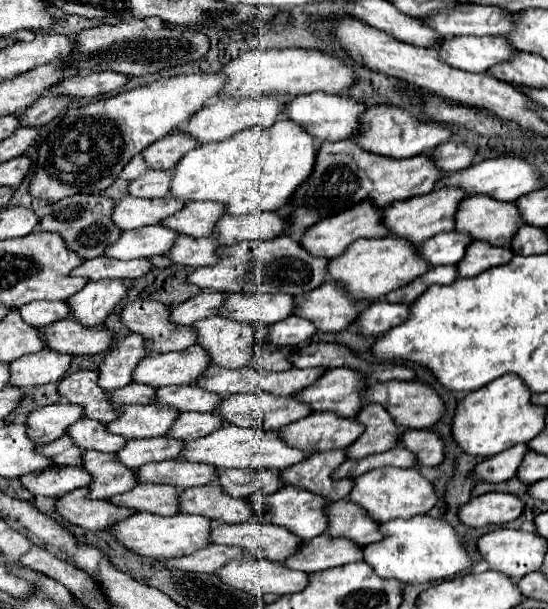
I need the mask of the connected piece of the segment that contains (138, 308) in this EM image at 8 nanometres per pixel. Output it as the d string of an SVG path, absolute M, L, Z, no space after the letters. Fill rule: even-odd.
M144 300L144 302L130 302L122 308L120 320L130 330L144 338L148 344L148 352L162 354L172 350L186 350L188 346L196 344L196 332L190 326L178 326L168 320L170 308Z

